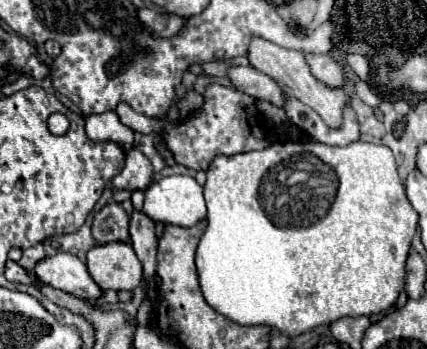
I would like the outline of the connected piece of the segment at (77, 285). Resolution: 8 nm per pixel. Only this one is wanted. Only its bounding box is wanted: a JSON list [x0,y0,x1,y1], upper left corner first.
[34,252,102,302]

